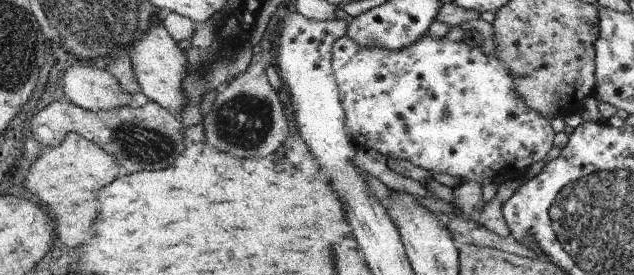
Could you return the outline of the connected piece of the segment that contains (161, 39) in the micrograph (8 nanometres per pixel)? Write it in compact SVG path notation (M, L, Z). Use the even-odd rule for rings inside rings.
M152 20L148 34L142 40L133 42L124 55L128 56L133 64L133 69L143 92L150 100L168 109L174 115L180 116L180 112L189 104L189 98L184 92L183 82L187 75L187 52L178 46L178 43L170 36L166 27L156 24Z

